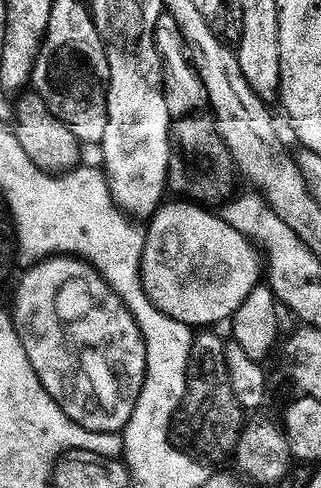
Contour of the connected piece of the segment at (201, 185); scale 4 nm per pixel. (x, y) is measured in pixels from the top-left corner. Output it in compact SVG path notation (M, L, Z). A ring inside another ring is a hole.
M189 115L173 120L170 136L178 161L184 164L190 176L196 177L193 181L180 181L177 185L175 182L174 189L184 196L181 198L200 207L223 206L231 201L237 192L238 170L234 155L230 155L230 147L226 147L226 139L222 139L222 135L216 131L213 118L208 115Z

